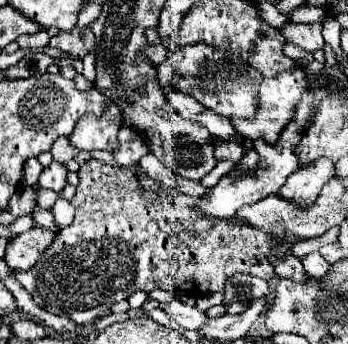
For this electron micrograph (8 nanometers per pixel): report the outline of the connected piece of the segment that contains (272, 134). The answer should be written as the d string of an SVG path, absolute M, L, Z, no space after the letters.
M298 67L294 73L280 73L278 77L265 78L261 83L260 91L258 93L258 108L256 109L256 115L252 119L238 119L234 117L232 123L234 123L234 129L250 139L250 141L256 141L256 139L264 139L266 143L274 145L282 133L282 129L290 123L290 119L294 117L294 107L296 103L300 101L302 93L304 91L314 91L316 87L328 83L328 75L318 75L318 77L312 77L312 75L306 75L302 67Z

